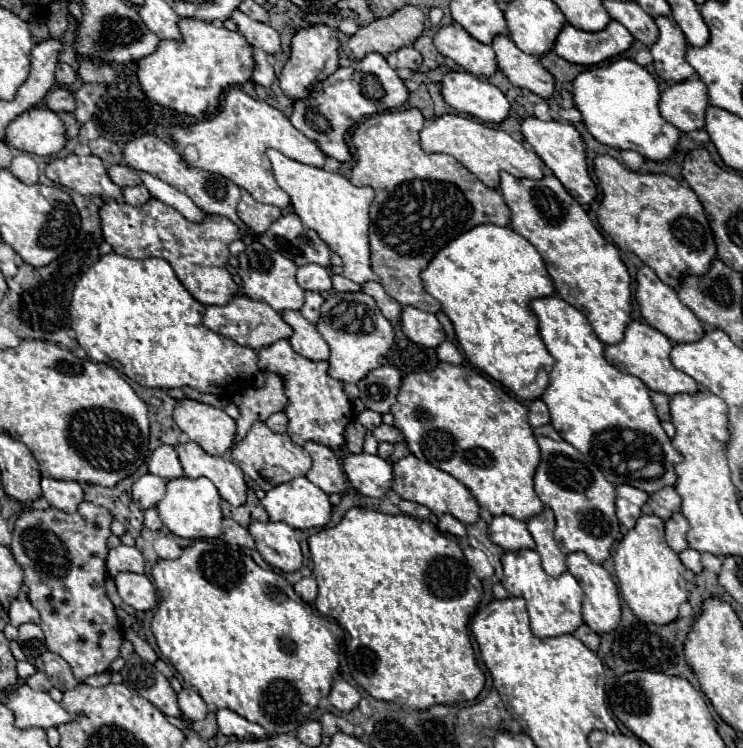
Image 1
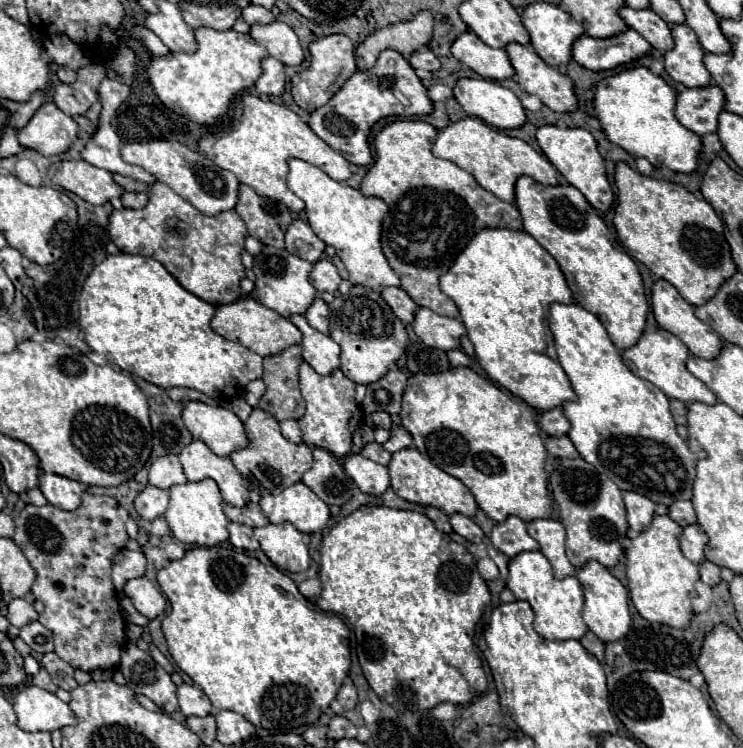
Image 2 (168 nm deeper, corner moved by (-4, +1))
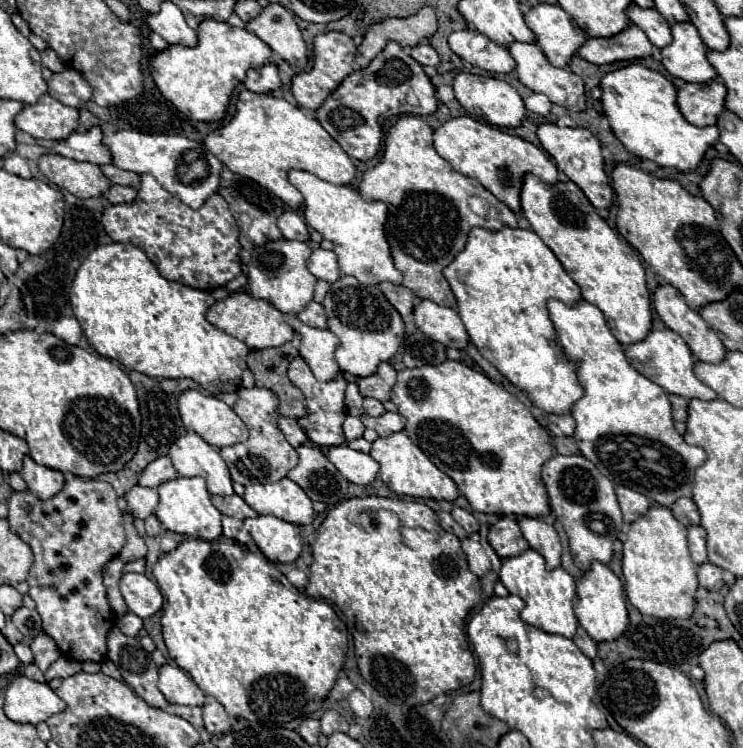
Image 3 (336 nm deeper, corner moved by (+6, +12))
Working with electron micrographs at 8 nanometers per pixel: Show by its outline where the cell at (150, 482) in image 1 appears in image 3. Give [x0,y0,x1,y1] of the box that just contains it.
[126,486,158,518]

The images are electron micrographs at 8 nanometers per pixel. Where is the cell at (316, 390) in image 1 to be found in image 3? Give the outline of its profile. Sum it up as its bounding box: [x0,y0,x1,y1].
[288,356,346,448]

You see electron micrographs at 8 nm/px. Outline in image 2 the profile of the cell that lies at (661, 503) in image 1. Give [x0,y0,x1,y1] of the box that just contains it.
[668,501,696,527]

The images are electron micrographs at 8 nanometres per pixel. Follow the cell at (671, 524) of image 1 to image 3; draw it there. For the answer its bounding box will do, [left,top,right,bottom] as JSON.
[688,526,706,564]

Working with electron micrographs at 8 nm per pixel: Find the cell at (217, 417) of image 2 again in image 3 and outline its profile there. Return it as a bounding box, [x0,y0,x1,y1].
[178,390,248,448]

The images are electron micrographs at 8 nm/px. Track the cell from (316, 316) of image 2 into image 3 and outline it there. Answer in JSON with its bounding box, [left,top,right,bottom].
[298,302,326,328]

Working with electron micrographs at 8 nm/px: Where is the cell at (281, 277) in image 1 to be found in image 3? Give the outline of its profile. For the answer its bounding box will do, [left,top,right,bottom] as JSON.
[248,240,316,314]

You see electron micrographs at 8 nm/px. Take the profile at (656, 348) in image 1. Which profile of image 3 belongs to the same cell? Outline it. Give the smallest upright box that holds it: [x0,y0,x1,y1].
[624,328,716,400]

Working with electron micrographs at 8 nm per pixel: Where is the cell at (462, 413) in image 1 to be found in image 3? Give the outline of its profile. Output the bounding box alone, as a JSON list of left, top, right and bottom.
[390,360,554,518]

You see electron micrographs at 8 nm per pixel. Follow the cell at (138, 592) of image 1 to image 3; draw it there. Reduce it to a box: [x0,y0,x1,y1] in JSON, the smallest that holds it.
[120,574,162,618]

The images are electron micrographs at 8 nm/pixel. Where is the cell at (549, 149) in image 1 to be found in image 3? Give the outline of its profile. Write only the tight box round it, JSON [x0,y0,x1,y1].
[538,124,612,208]

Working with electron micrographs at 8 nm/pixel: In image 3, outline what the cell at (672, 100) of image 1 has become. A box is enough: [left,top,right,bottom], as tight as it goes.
[678,80,726,126]

